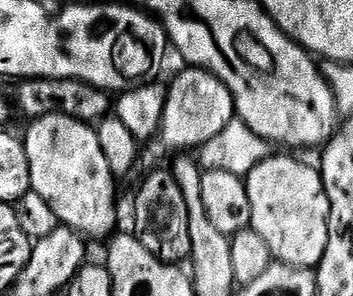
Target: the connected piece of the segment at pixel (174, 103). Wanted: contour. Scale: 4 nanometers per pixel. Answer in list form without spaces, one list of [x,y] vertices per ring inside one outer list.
[[[185,67],[171,83],[169,83],[166,107],[156,139],[147,141],[141,147],[137,156],[136,167],[141,173],[148,173],[157,167],[157,158],[162,158],[166,150],[194,150],[217,137],[235,119],[236,107],[233,95],[230,94],[225,84],[216,75],[210,74],[204,68]]]

